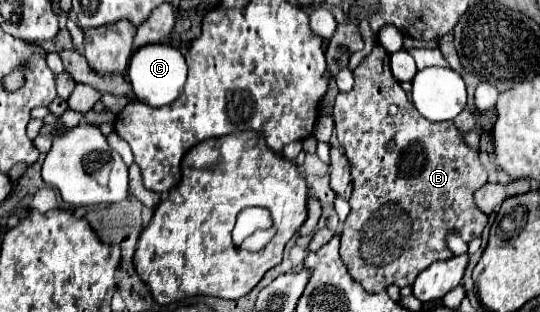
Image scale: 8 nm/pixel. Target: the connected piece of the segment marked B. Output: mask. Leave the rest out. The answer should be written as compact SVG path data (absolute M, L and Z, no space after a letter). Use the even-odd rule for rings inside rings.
M375 44L373 52L353 70L355 74L355 86L351 92L347 94L337 94L335 98L335 106L333 106L333 120L335 120L335 132L337 132L337 138L339 142L343 144L345 148L345 156L351 164L351 176L353 176L353 196L349 200L351 204L351 212L347 216L347 220L343 222L343 232L341 232L341 258L351 274L351 278L355 282L359 282L367 292L381 292L385 290L389 284L397 284L399 288L401 286L411 286L417 278L417 274L421 270L425 270L431 262L437 262L437 260L447 260L453 256L453 252L449 250L447 246L447 236L451 232L457 232L465 242L471 242L475 236L479 236L487 224L487 216L475 206L473 202L473 192L479 190L485 182L487 182L487 170L485 166L481 164L479 160L479 148L473 148L465 142L465 136L463 132L453 124L453 122L429 122L427 118L423 118L415 106L409 102L405 90L399 86L399 82L395 80L395 76L391 74L391 68L389 68L389 54L379 46ZM389 140L395 140L395 150L393 152L387 152L385 150L385 144Z

